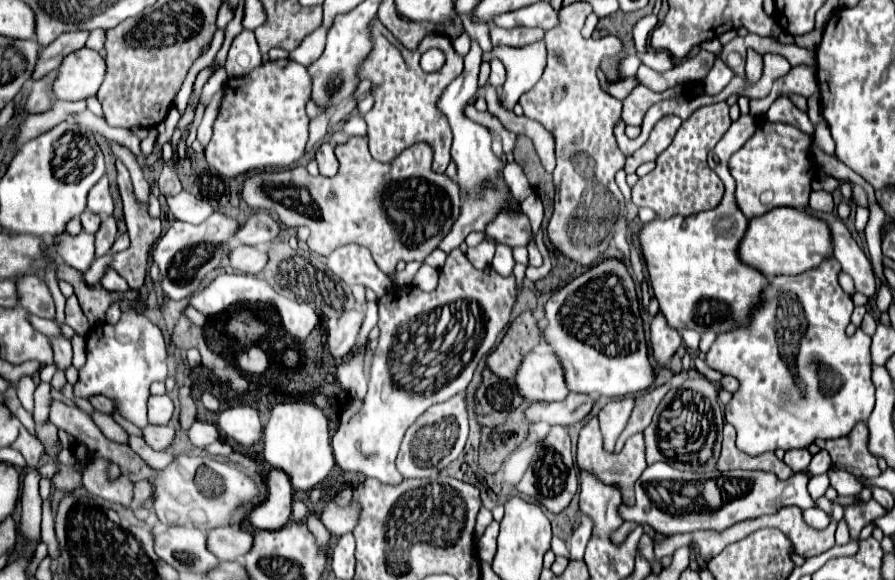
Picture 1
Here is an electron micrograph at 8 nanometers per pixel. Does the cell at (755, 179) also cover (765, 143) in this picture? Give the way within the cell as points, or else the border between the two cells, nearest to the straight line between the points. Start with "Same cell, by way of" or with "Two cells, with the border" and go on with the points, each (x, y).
Same cell, by way of (766, 159)

